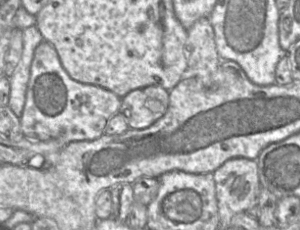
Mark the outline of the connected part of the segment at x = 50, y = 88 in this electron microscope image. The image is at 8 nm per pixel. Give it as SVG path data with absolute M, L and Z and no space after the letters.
M43 40L35 49L26 100L20 117L21 132L30 140L92 141L104 134L109 119L119 112L121 98L100 86L73 80L62 67L55 48Z

